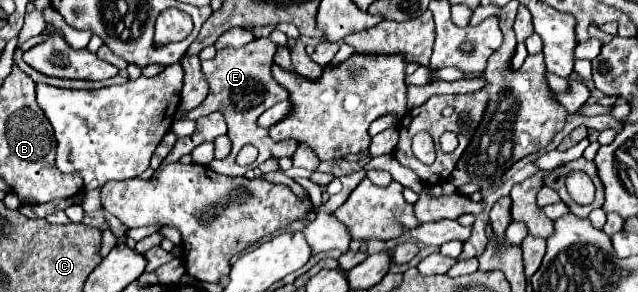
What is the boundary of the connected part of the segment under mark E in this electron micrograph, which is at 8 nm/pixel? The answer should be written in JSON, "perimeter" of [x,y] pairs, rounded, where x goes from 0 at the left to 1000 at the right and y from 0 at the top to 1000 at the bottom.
{"perimeter":[[[400,130],[381,164],[350,164],[340,171],[340,192],[334,205],[318,205],[318,247],[328,281],[328,329],[318,349],[318,363],[309,363],[307,373],[295,384],[292,404],[309,411],[317,397],[331,390],[331,384],[346,384],[353,397],[356,438],[359,438],[359,473],[365,479],[365,514],[362,514],[362,603],[384,603],[384,575],[368,562],[371,521],[384,493],[397,493],[406,514],[406,541],[400,548],[397,568],[406,568],[418,541],[456,538],[462,521],[467,490],[462,479],[440,479],[431,486],[422,466],[418,438],[403,432],[403,404],[425,370],[428,356],[453,336],[453,315],[431,281],[425,260],[425,199],[434,178],[434,151],[425,130]]]}

